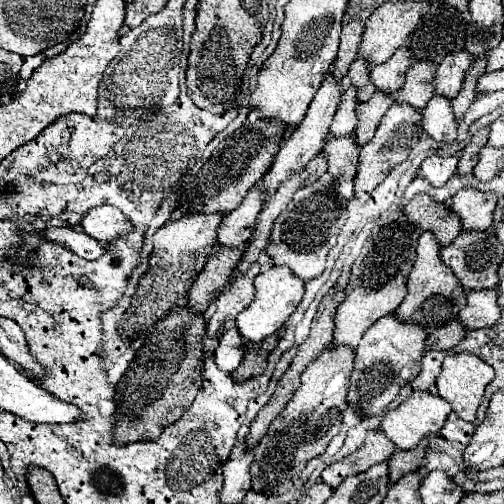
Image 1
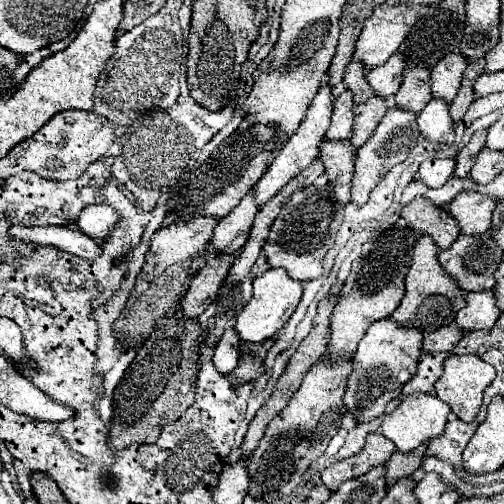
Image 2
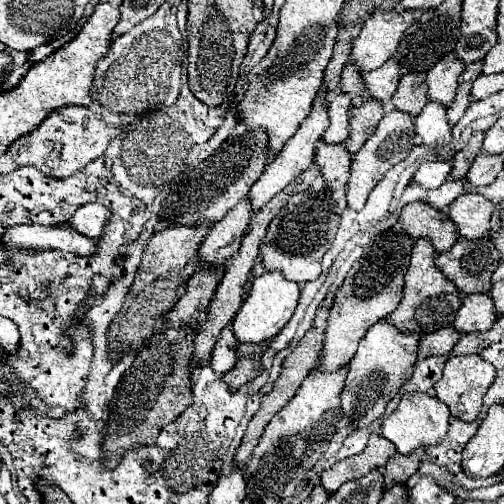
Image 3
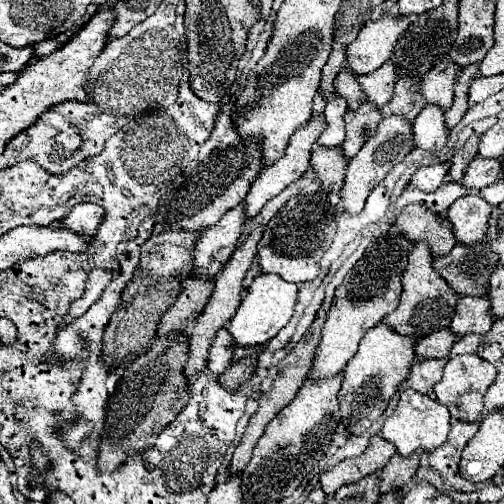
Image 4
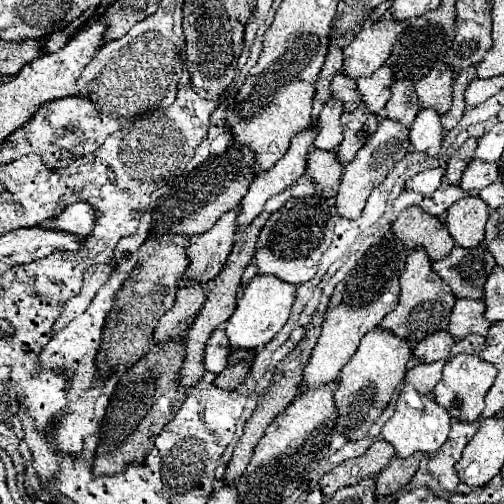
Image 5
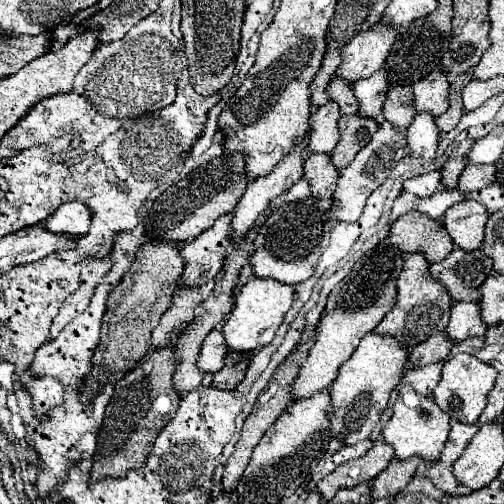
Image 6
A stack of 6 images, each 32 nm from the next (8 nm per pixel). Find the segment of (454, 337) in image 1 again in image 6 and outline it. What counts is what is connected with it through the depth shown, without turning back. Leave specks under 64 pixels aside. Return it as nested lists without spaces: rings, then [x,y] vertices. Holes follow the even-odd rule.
[[[436,334],[430,340],[424,340],[416,348],[412,348],[408,358],[408,368],[420,368],[434,362],[442,362],[448,358],[452,348],[452,342],[446,338],[446,334]]]

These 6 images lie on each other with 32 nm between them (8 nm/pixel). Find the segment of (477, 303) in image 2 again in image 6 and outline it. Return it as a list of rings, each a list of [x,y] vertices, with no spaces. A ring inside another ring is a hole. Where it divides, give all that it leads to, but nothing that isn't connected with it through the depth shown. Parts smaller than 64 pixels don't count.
[[[454,302],[450,310],[450,324],[446,336],[452,342],[462,342],[472,336],[484,336],[488,326],[480,320],[480,304],[476,302]]]

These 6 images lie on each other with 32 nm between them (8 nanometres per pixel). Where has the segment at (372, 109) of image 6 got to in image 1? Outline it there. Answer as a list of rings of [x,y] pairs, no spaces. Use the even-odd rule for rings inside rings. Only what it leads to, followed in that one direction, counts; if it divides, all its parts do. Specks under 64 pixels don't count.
[[[402,48],[388,62],[372,66],[370,80],[376,86],[376,90],[384,92],[384,94],[398,92],[404,84],[404,74],[406,74],[410,62],[412,62],[412,54],[408,52],[408,48]]]

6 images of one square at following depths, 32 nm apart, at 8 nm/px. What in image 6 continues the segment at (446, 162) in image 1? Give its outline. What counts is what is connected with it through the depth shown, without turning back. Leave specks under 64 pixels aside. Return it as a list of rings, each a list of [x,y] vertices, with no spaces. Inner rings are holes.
[[[434,170],[434,172],[428,172],[428,174],[416,176],[412,180],[406,180],[404,192],[418,196],[418,198],[428,198],[438,190],[438,186],[440,186],[440,172]]]

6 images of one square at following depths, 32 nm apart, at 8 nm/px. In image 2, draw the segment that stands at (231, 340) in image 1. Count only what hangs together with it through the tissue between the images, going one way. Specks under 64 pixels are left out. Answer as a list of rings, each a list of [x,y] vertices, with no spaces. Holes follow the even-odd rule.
[[[226,328],[220,342],[214,348],[214,356],[212,356],[214,368],[224,374],[232,372],[238,364],[238,354],[240,354],[240,338],[234,332],[234,328]]]

